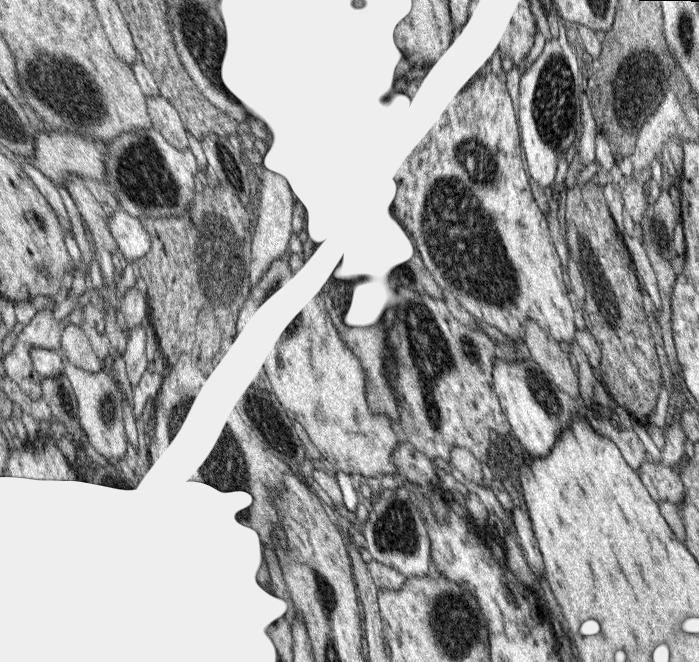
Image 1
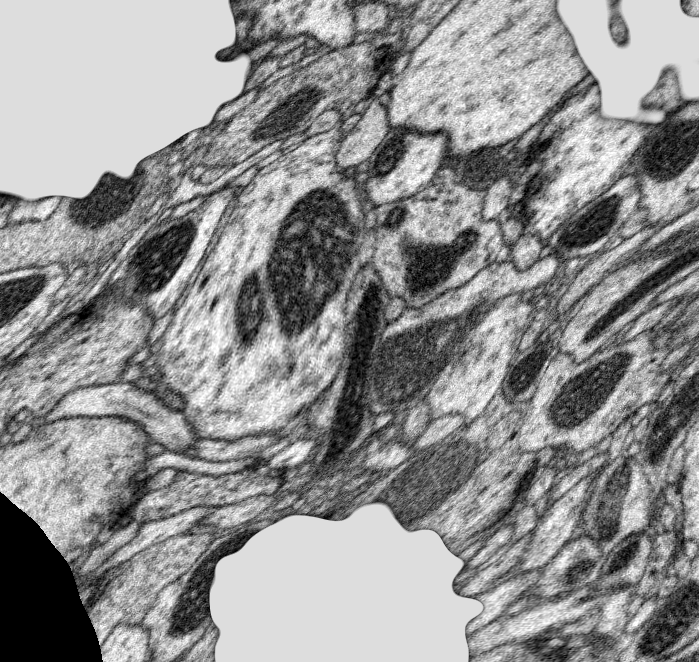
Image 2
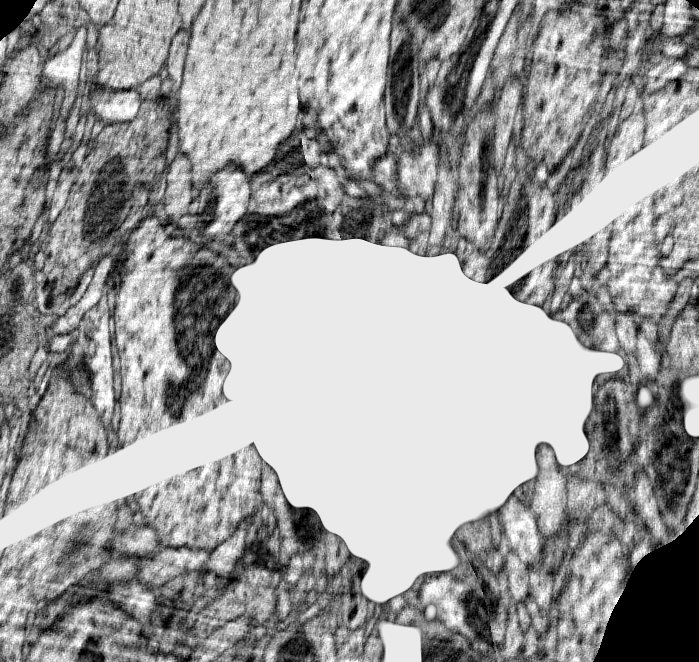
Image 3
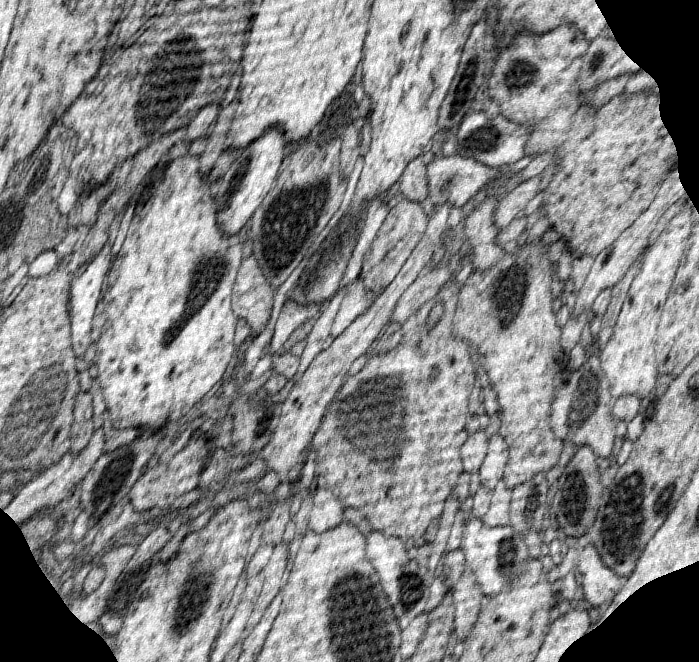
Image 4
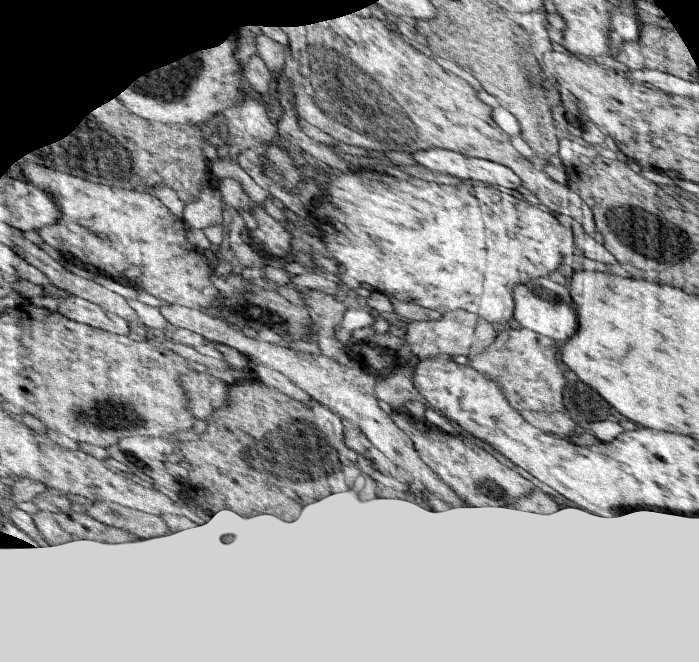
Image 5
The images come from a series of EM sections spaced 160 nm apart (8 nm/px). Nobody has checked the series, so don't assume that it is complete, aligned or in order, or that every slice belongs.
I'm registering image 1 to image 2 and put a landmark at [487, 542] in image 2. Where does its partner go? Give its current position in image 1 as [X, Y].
[139, 321]

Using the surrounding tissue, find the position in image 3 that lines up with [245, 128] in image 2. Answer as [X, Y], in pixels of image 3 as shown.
[70, 260]

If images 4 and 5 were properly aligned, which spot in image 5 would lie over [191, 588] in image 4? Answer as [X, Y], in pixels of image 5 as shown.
[151, 257]

